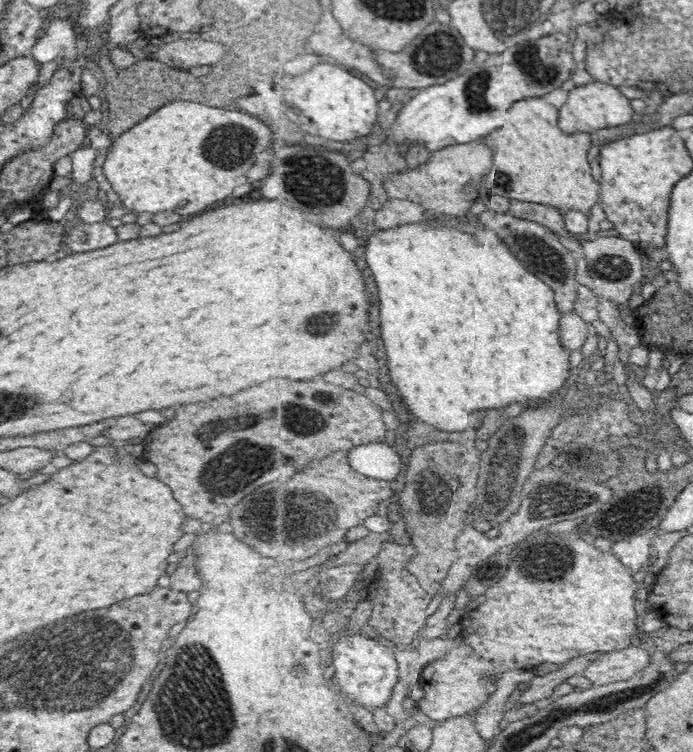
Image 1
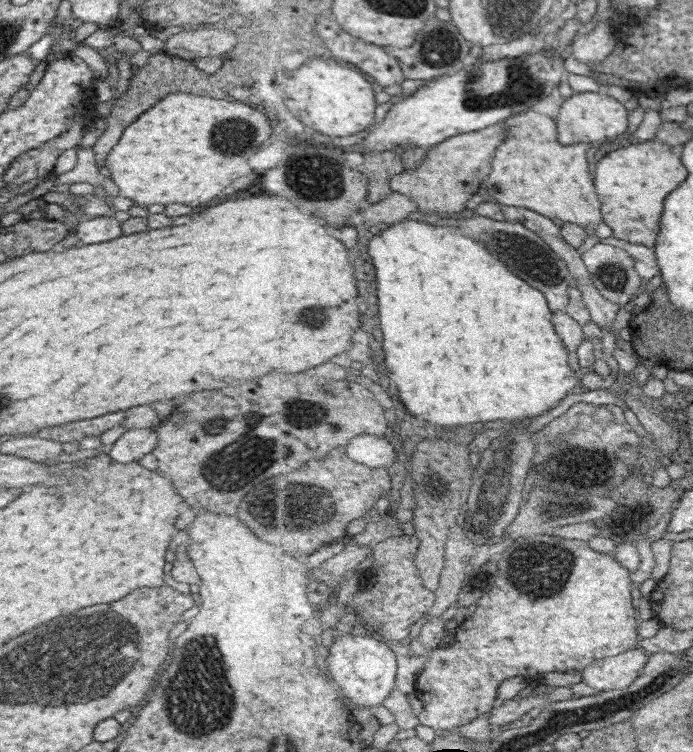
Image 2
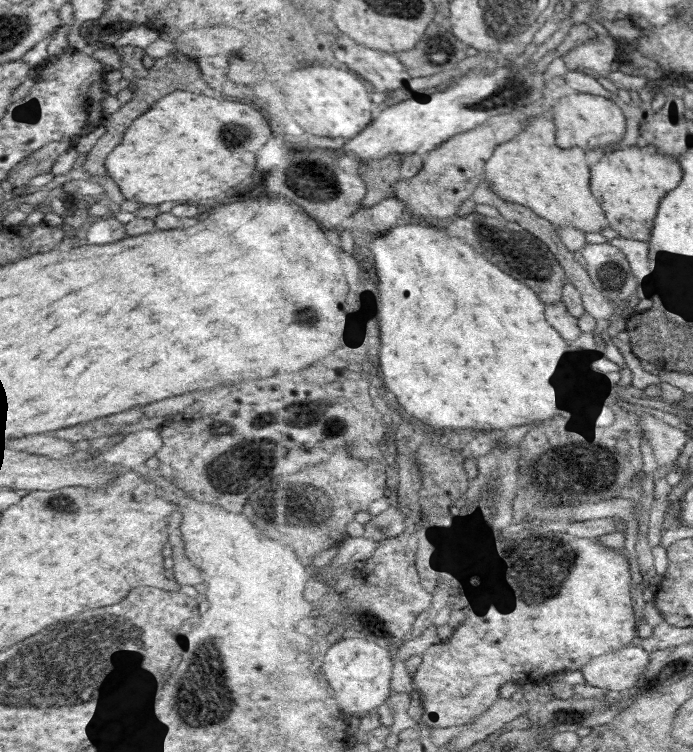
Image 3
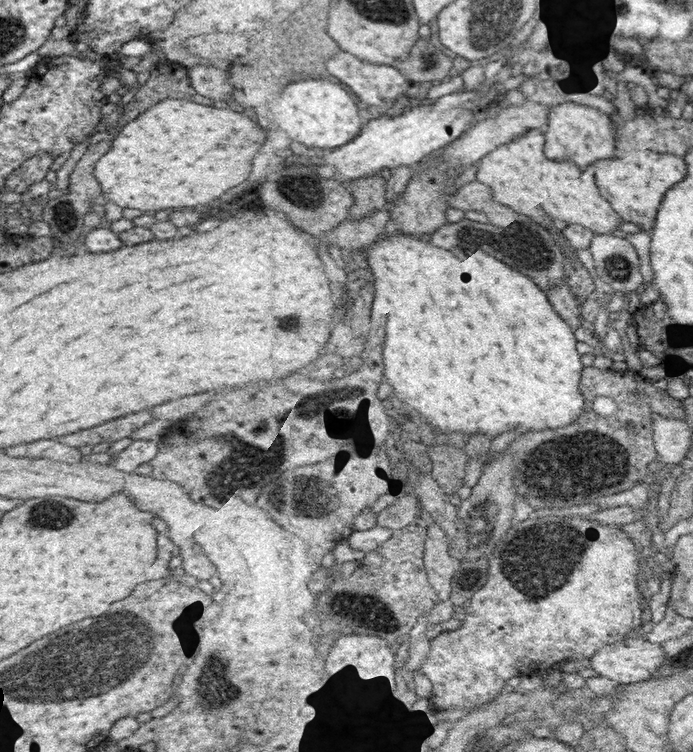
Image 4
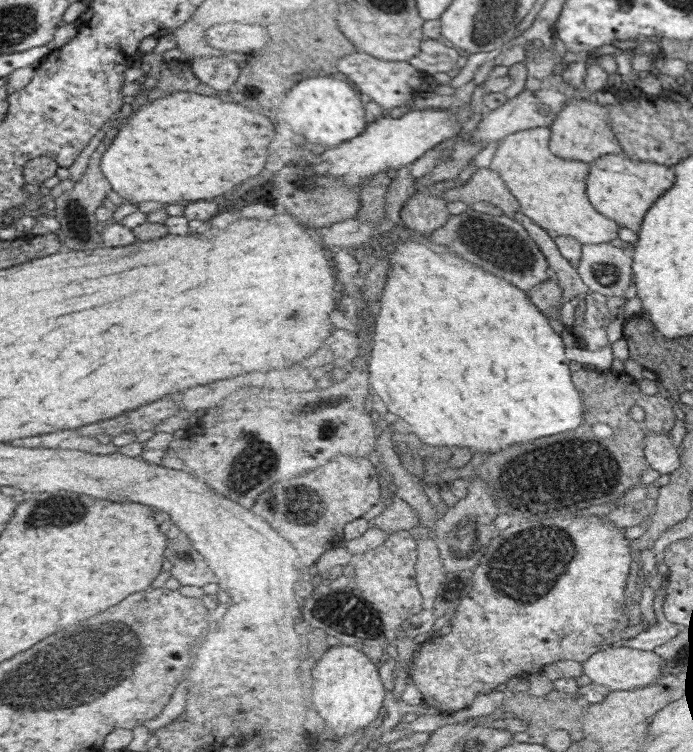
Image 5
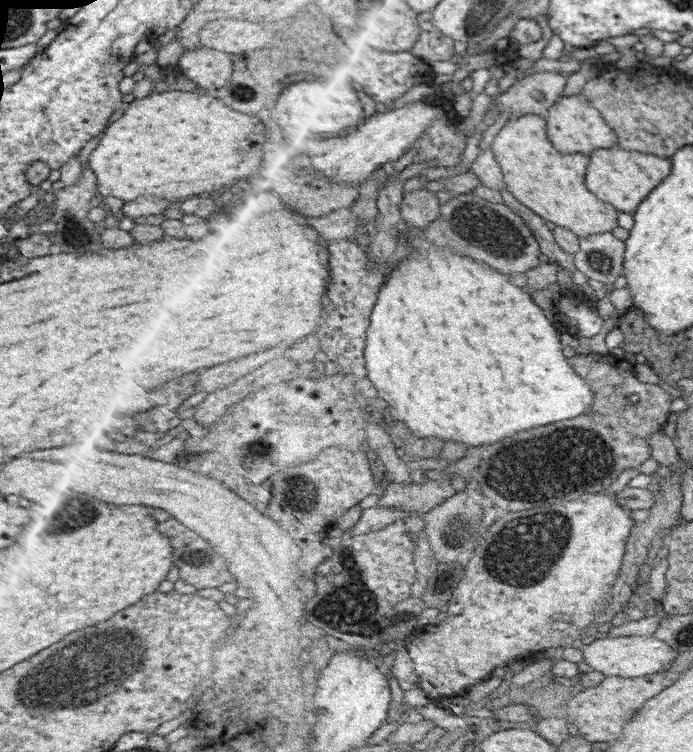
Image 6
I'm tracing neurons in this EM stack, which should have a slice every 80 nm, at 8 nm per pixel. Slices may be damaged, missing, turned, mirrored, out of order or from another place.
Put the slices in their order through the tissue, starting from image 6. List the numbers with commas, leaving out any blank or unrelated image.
6, 5, 4, 3, 2, 1

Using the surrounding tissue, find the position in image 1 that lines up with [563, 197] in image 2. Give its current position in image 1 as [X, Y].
[564, 189]

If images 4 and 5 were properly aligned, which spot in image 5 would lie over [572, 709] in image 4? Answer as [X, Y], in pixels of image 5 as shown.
[563, 716]

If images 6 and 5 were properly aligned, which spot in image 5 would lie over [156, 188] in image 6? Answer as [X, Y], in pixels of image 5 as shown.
[165, 188]

